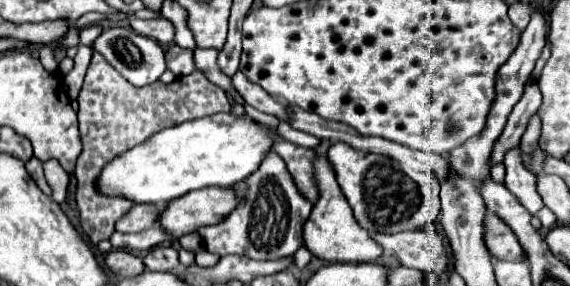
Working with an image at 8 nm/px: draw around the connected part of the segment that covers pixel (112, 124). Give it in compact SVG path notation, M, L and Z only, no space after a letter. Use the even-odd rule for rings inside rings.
M94 50L84 86L78 96L82 154L78 156L74 170L74 176L78 180L76 202L80 210L80 224L92 244L110 238L114 232L114 224L130 210L130 206L134 206L132 200L122 200L122 196L102 196L102 192L98 192L96 180L102 168L110 160L114 160L114 156L120 156L122 152L148 140L154 132L216 112L230 112L230 102L224 90L212 84L202 72L196 70L188 76L176 76L172 84L154 82L150 86L136 88L130 86L130 82L124 80L124 76L116 72L100 52ZM88 220L92 220L92 228Z

